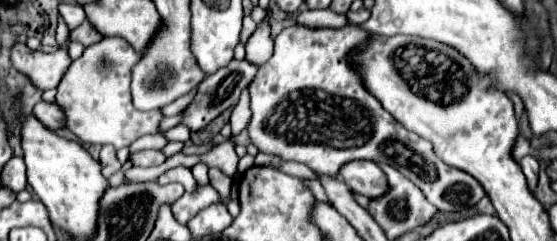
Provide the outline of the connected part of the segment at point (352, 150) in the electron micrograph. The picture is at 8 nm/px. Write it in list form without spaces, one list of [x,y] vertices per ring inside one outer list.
[[[294,24],[284,28],[274,38],[274,54],[272,58],[258,70],[256,78],[250,84],[250,110],[252,120],[248,124],[248,134],[252,144],[264,152],[274,154],[282,160],[302,162],[310,166],[314,172],[326,176],[338,176],[338,170],[352,160],[372,160],[378,164],[392,164],[410,178],[424,196],[444,212],[460,212],[478,204],[486,192],[482,184],[470,174],[444,164],[434,152],[430,142],[408,132],[400,122],[396,122],[382,104],[366,90],[362,76],[350,64],[350,52],[358,48],[362,42],[370,40],[370,32],[360,26],[344,26],[344,28],[306,28]]]

